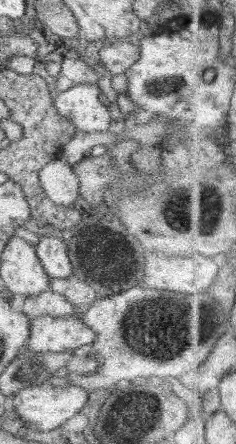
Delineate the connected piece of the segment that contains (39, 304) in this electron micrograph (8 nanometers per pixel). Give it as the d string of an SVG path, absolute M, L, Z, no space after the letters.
M51 288L46 289L39 295L27 297L23 302L23 310L30 319L40 315L50 315L53 317L63 317L72 315L78 310L74 305L66 300L65 296L55 293Z

